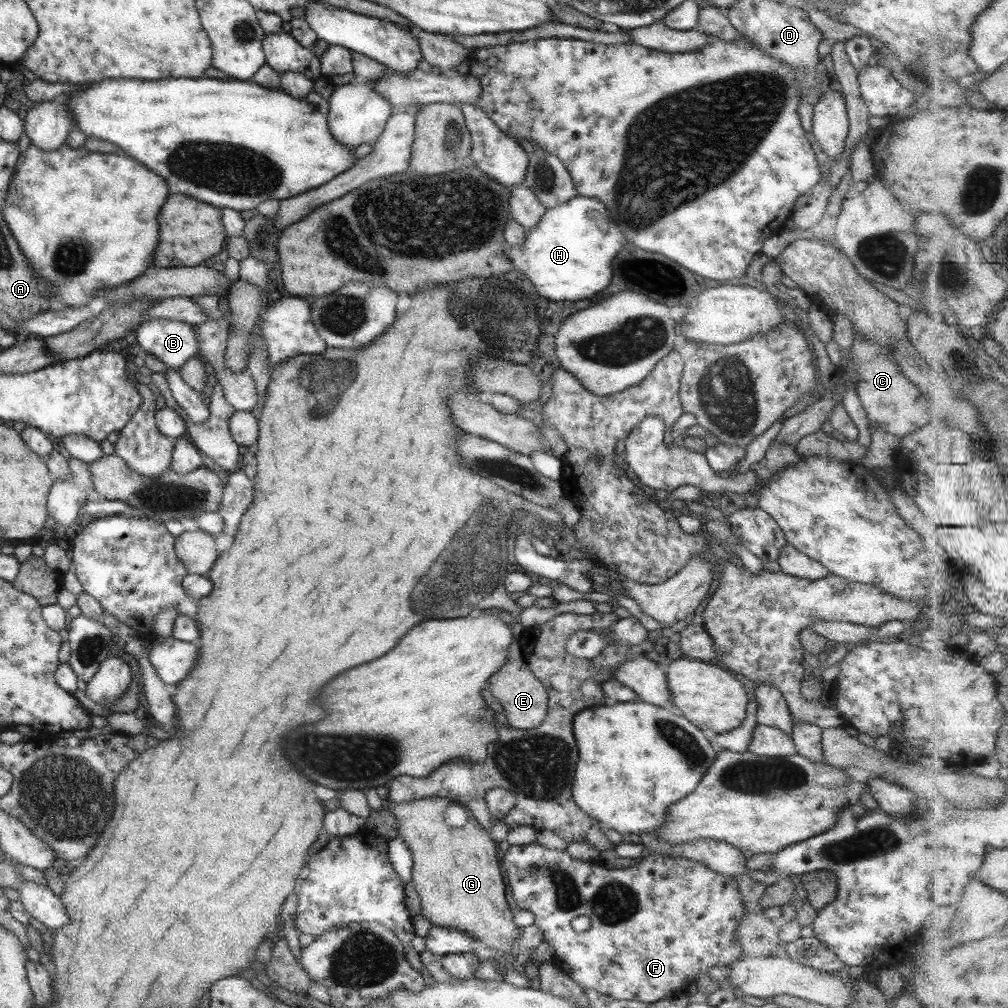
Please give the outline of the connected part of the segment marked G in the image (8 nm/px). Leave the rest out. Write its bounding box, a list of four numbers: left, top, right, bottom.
[388,797,520,959]

